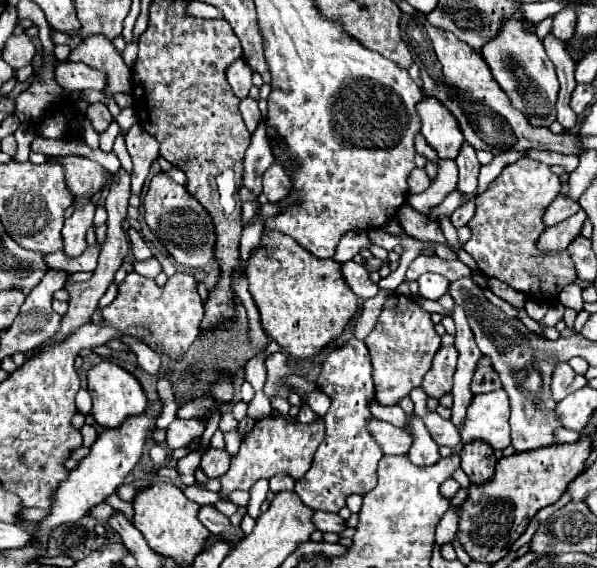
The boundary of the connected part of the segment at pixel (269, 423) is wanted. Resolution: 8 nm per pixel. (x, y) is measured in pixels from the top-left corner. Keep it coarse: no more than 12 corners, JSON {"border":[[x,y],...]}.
{"border":[[267,416],[243,440],[221,494],[279,472],[301,478],[325,426]]}

